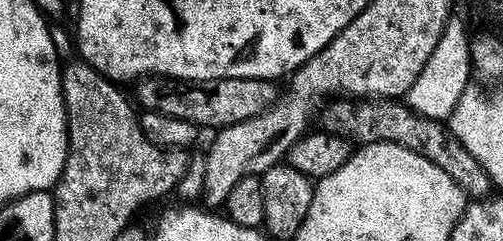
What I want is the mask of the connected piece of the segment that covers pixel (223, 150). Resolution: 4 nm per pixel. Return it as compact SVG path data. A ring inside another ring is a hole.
M289 98L285 103L274 104L265 113L246 122L226 126L216 131L217 139L209 150L209 159L205 162L205 202L209 208L221 208L229 201L230 192L242 179L260 175L269 169L271 159L265 153L285 136L300 137L306 133L305 125L309 114L305 111L305 102L301 98Z

